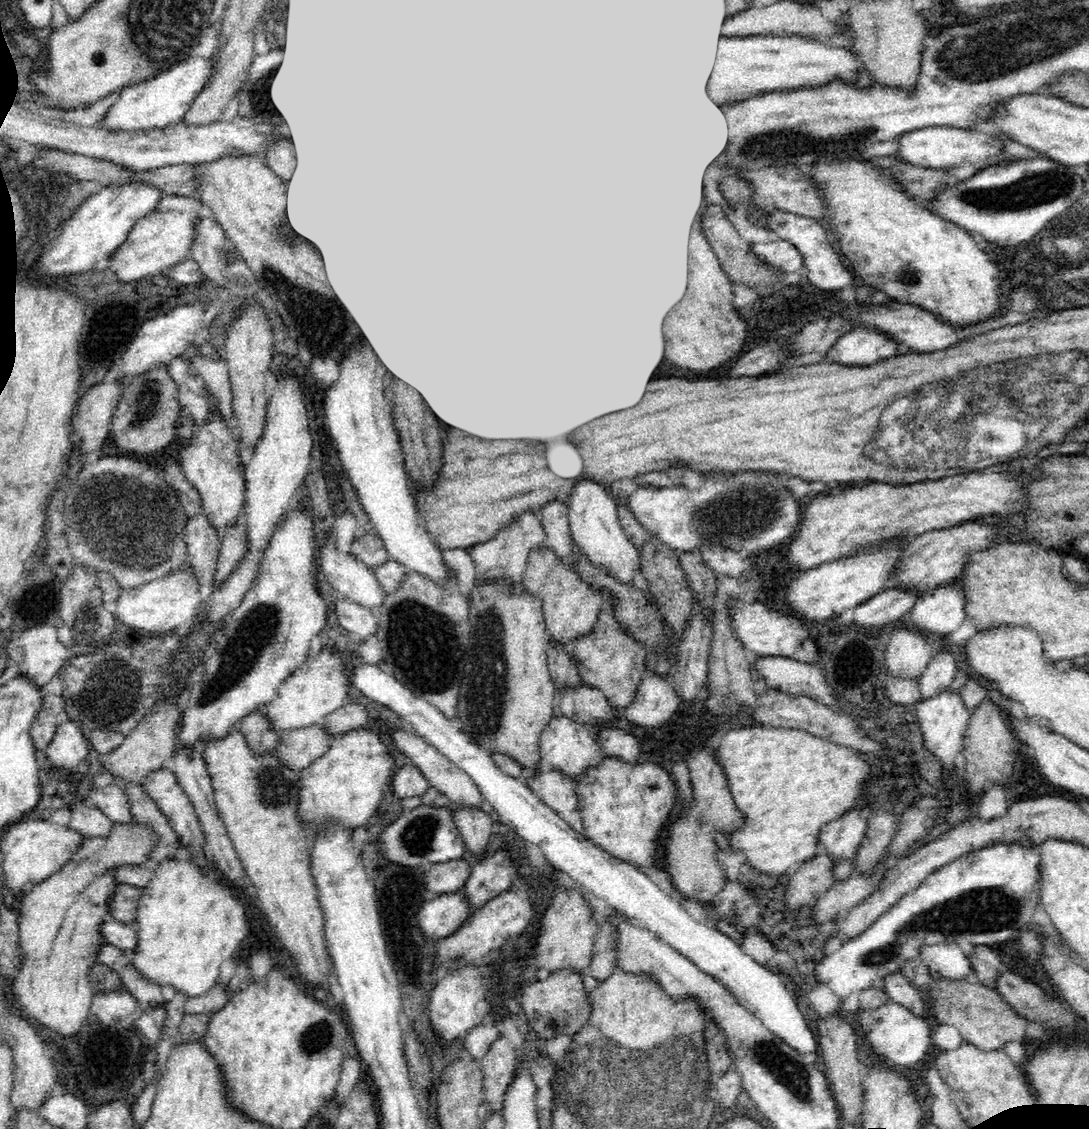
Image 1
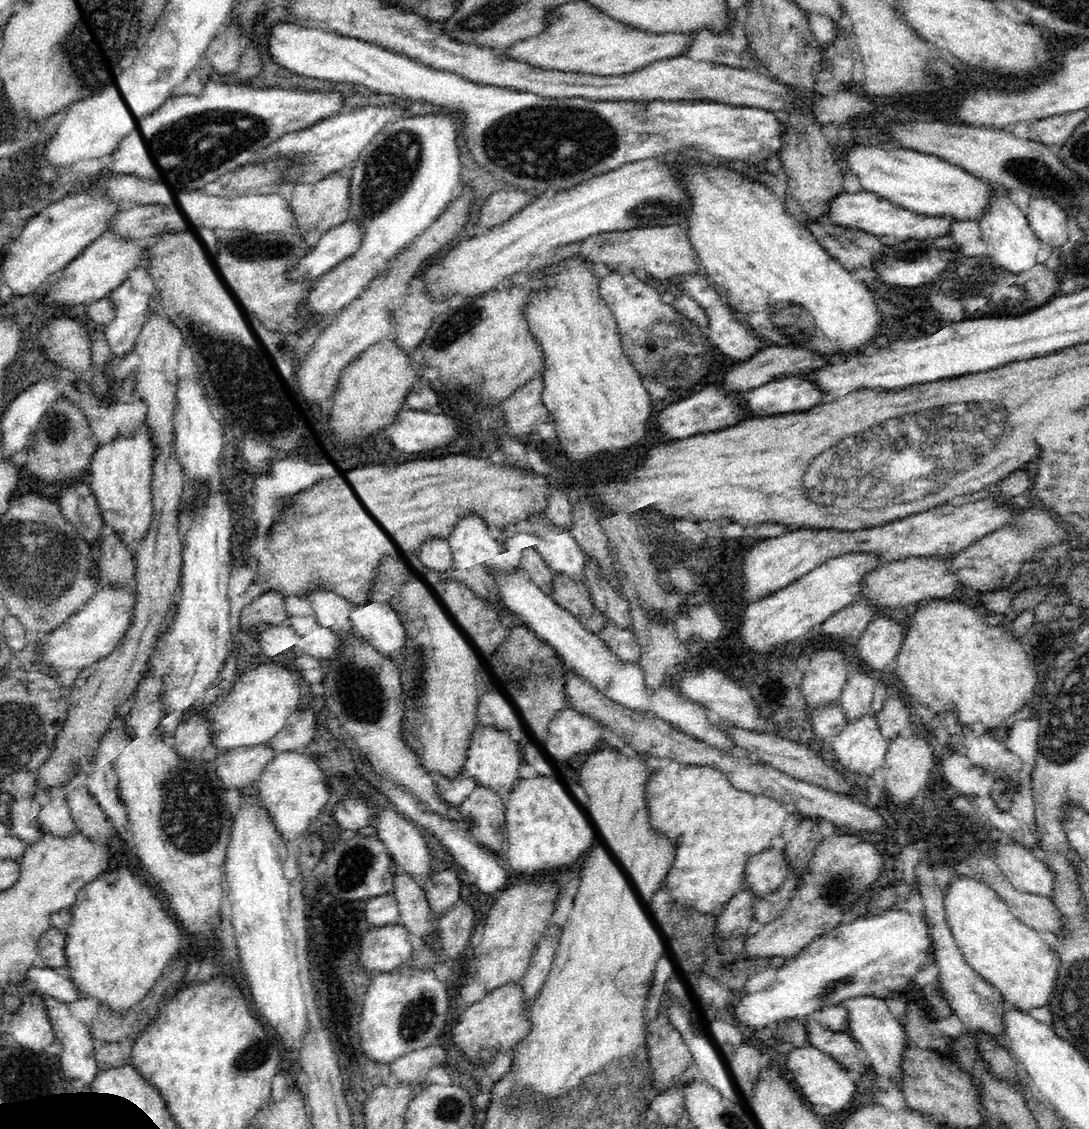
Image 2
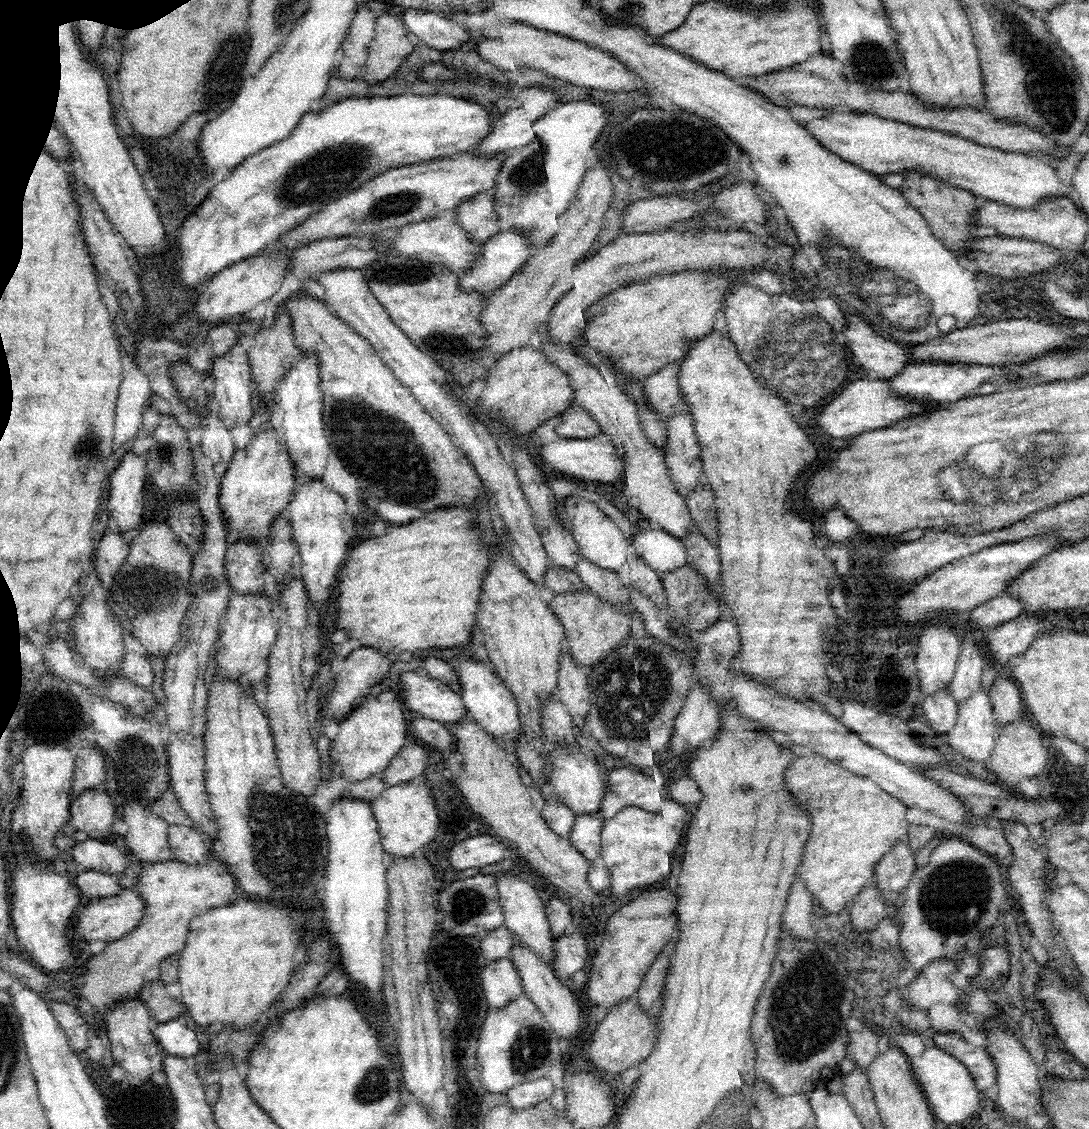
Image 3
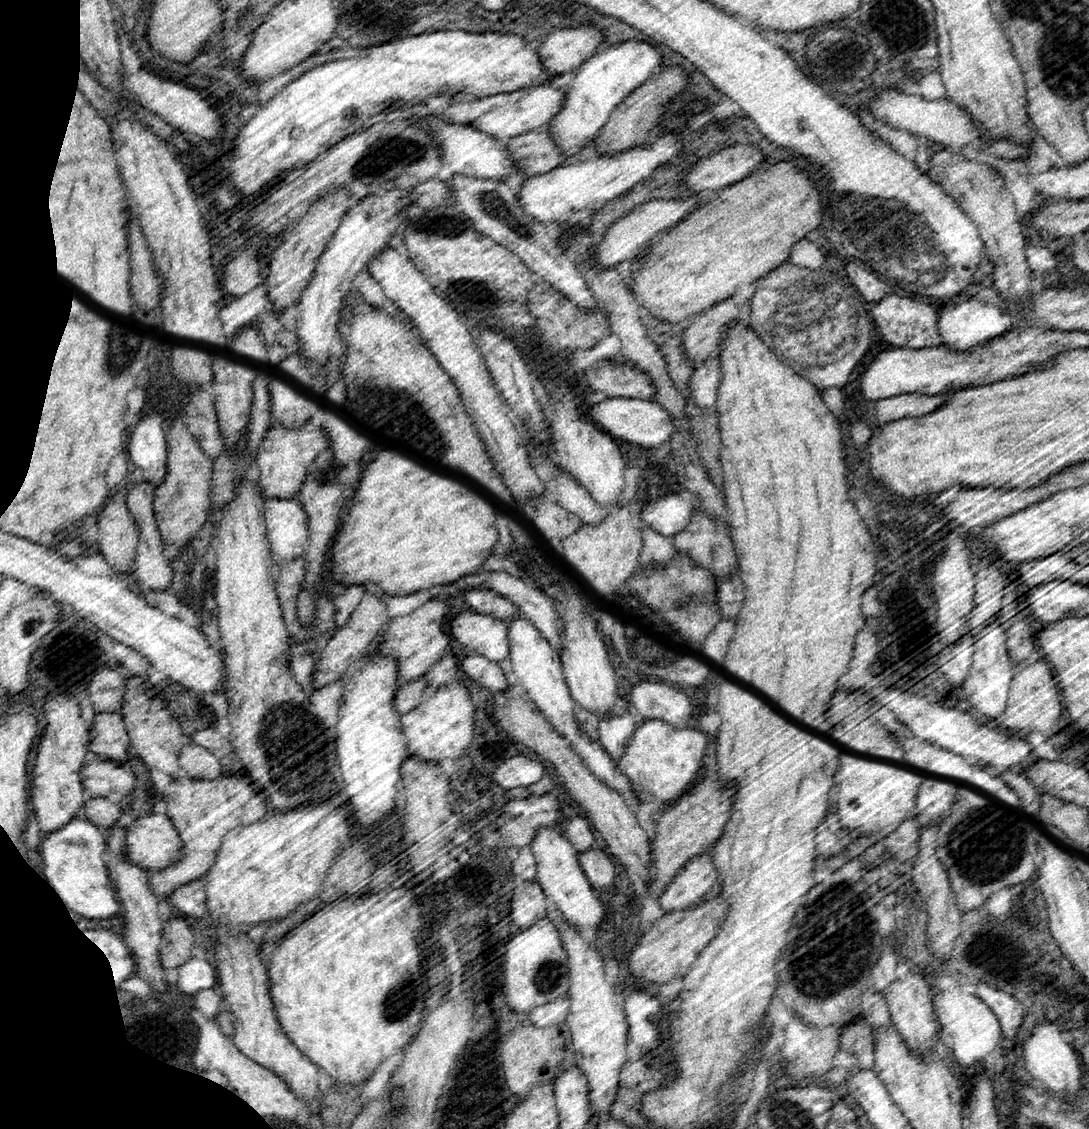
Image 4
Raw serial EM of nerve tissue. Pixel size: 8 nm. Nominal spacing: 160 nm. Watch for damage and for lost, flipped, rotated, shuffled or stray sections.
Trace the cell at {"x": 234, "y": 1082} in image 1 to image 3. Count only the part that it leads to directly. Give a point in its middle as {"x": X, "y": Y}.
{"x": 320, "y": 1071}

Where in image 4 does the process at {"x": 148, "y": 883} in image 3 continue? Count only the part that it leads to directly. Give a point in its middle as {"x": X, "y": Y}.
{"x": 204, "y": 811}

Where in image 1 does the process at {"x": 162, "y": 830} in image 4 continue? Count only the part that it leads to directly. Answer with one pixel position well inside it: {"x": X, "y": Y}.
{"x": 32, "y": 851}

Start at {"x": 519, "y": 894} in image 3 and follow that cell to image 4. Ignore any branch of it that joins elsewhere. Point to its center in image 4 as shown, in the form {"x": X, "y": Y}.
{"x": 558, "y": 870}

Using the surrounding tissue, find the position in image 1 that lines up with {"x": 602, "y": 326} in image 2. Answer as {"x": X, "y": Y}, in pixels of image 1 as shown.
{"x": 710, "y": 263}

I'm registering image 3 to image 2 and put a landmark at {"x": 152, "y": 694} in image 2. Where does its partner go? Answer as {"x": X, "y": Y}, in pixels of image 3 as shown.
{"x": 272, "y": 733}

